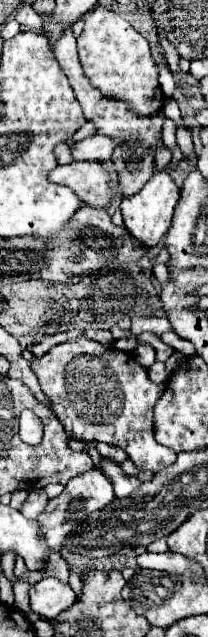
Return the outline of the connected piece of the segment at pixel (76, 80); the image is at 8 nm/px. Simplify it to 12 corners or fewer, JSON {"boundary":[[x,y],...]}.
{"boundary":[[67,30],[51,46],[95,134],[111,156],[119,196],[137,194],[155,170],[165,112],[139,118],[95,90]]}

